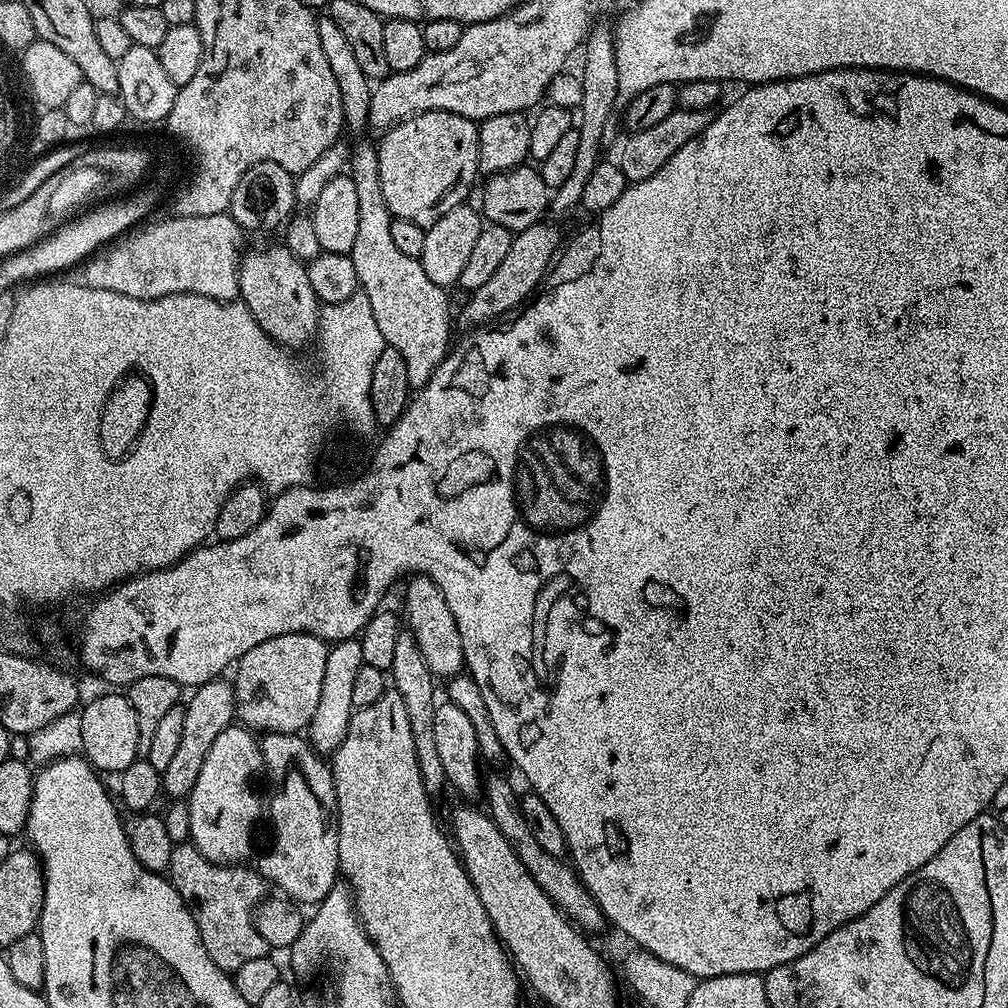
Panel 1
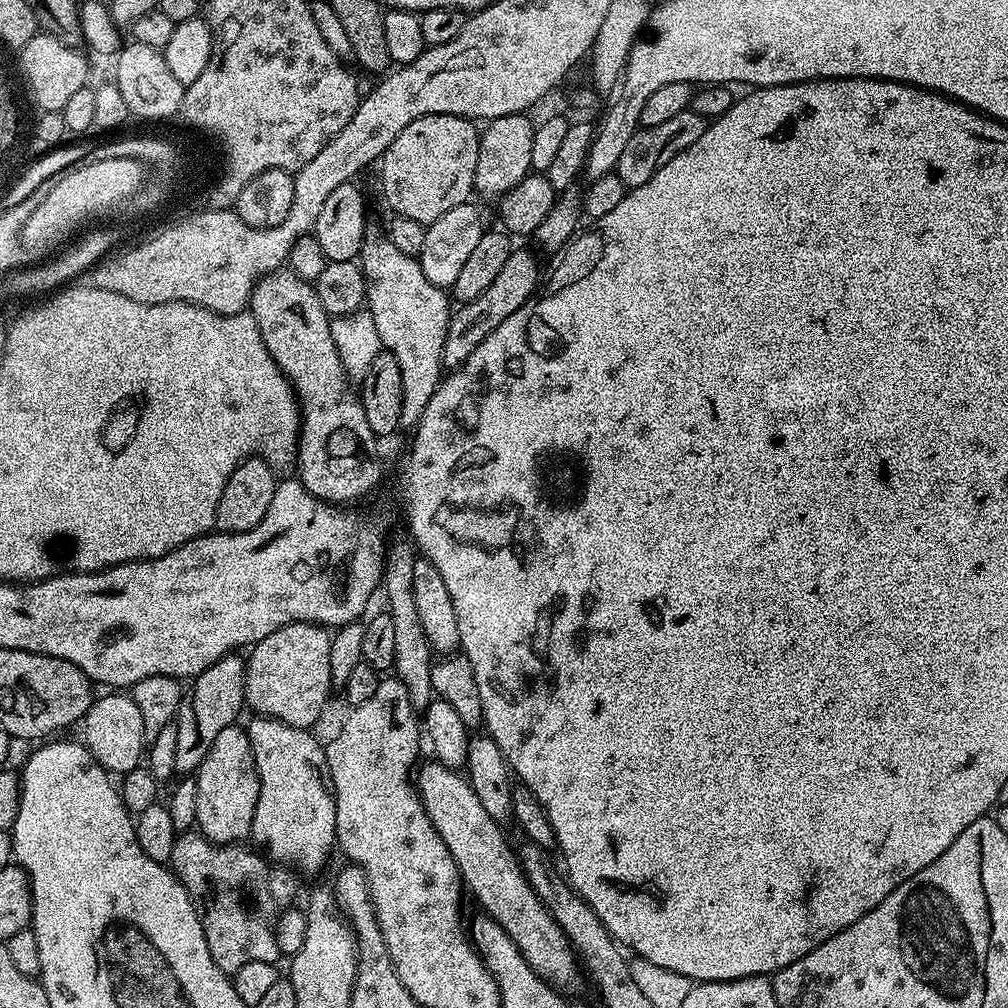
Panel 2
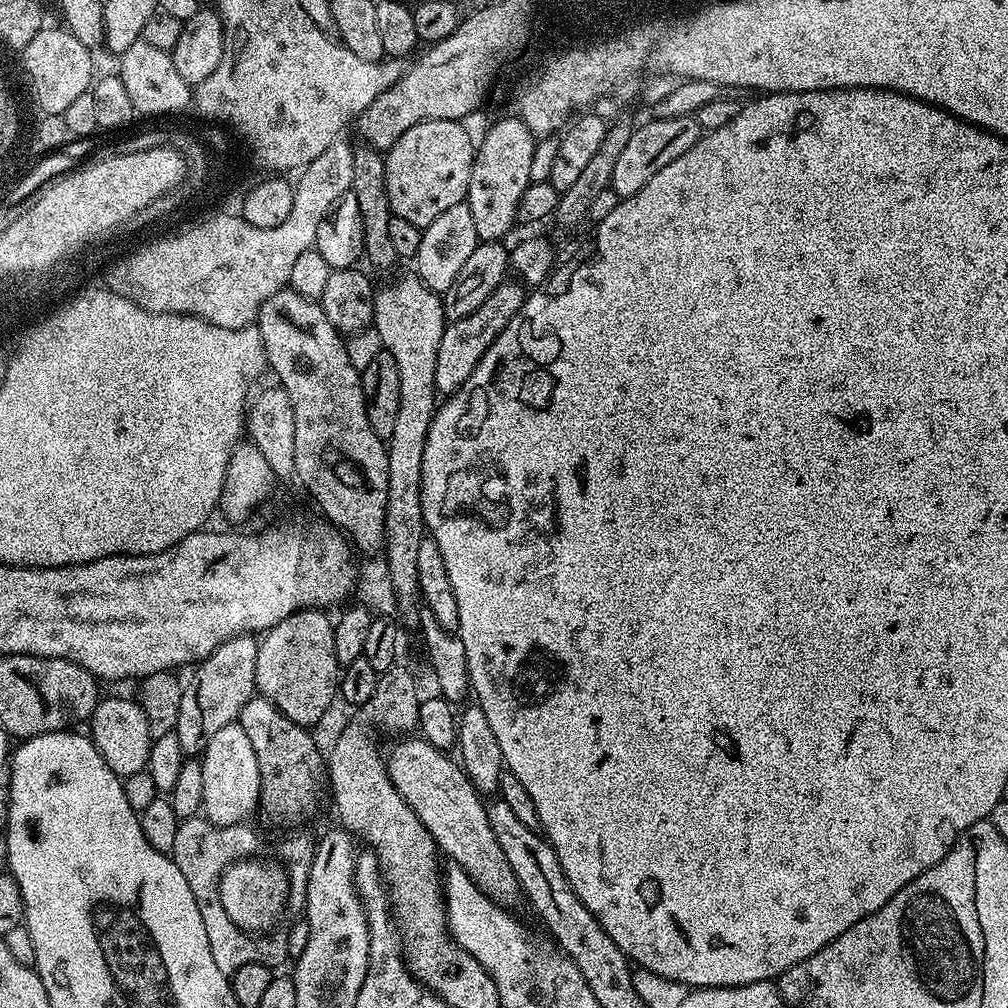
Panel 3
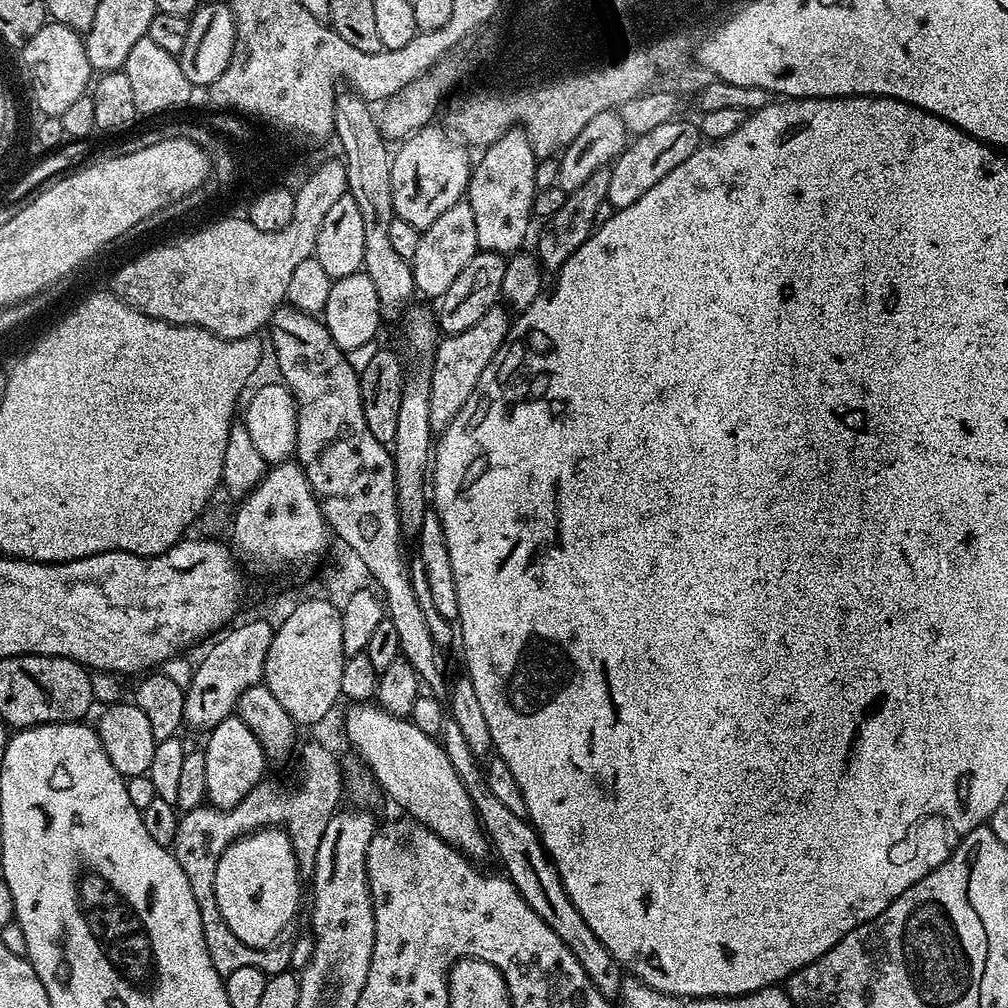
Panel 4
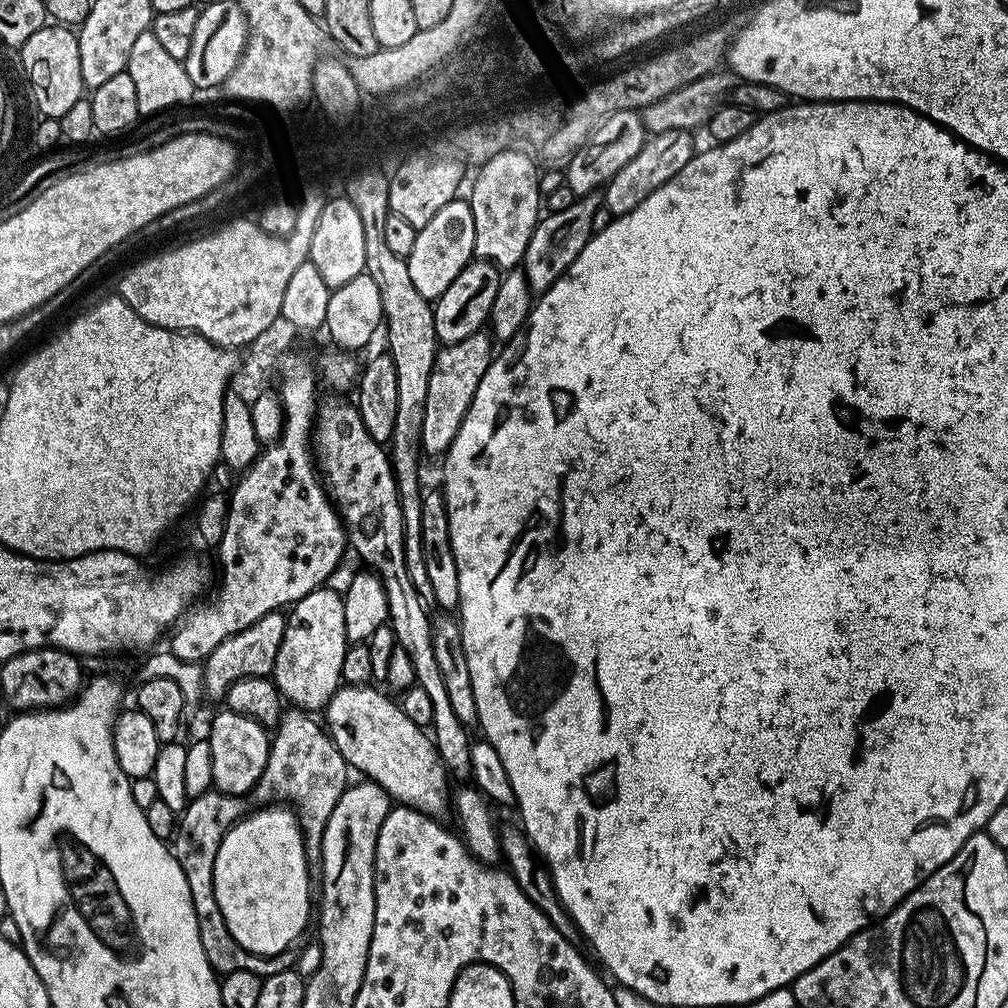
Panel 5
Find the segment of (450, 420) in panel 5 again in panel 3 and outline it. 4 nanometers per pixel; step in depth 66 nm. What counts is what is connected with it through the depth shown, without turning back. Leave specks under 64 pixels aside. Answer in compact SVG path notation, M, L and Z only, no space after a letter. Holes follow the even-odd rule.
M519 282L502 283L498 286L498 290L494 290L494 294L490 294L490 298L486 298L486 302L482 302L482 306L478 306L478 310L474 310L474 314L468 314L461 320L451 321L445 327L442 342L438 345L438 363L434 365L437 393L451 394L463 386L466 378L474 374L474 366L478 366L482 354L486 354L486 350L490 350L498 334L502 334L502 330L510 326L514 314L522 310L525 299L525 285Z

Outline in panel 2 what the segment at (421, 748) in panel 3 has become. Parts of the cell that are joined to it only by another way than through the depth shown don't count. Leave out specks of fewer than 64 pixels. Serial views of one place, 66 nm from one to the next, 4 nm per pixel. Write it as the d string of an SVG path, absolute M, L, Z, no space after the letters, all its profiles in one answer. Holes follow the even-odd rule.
M435 762L423 764L414 776L416 791L430 822L434 822L434 830L438 830L442 842L446 842L446 850L450 850L450 858L454 858L458 866L463 887L484 907L481 909L510 934L514 946L518 946L536 973L548 983L568 990L571 984L579 982L580 972L582 976L581 961L520 869L517 853L504 837L505 829L486 814L478 794L474 794L468 784L467 775Z

